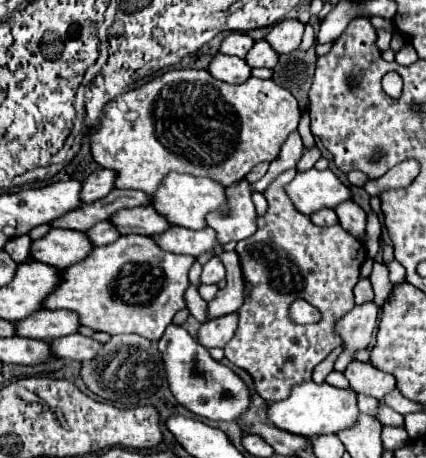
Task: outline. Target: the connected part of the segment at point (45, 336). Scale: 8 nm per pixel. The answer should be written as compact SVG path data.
M41 309L41 311L17 321L15 327L17 327L17 335L21 335L21 337L51 341L51 339L59 339L59 337L79 331L81 321L77 319L77 315L73 315L73 311Z

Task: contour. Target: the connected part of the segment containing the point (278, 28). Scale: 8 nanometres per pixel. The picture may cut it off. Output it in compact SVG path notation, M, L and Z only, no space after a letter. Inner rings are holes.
M289 17L279 21L265 39L271 43L271 47L277 53L293 53L301 45L303 31L305 31L305 25L299 19Z

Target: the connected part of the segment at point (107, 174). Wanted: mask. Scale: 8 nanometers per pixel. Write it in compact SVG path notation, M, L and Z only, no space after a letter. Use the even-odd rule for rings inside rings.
M99 167L95 173L91 173L83 181L81 201L83 203L93 203L97 199L103 199L105 195L109 195L109 191L113 191L115 181L117 181L117 171L109 171L109 169Z

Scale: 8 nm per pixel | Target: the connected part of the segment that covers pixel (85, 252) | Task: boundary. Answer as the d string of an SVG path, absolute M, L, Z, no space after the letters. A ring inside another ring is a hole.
M51 229L45 239L31 243L31 257L35 261L65 269L73 263L81 263L81 259L87 259L93 247L93 241L89 241L89 237L81 231Z

